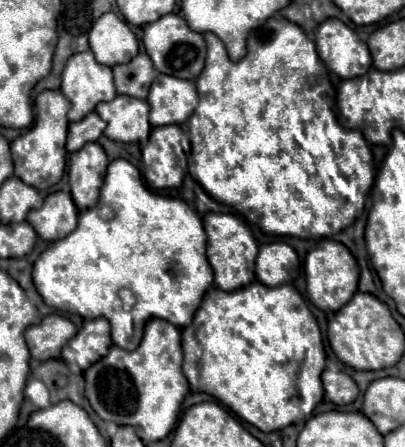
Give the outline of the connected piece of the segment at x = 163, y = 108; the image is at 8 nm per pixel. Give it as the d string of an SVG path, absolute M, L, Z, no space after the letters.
M158 74L150 88L148 104L152 126L182 124L196 110L198 104L196 84L176 76Z

